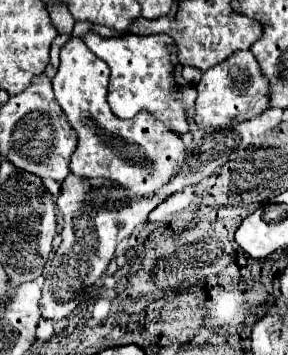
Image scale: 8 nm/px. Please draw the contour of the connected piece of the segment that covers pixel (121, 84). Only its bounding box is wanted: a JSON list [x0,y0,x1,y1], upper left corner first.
[82,31,196,133]

